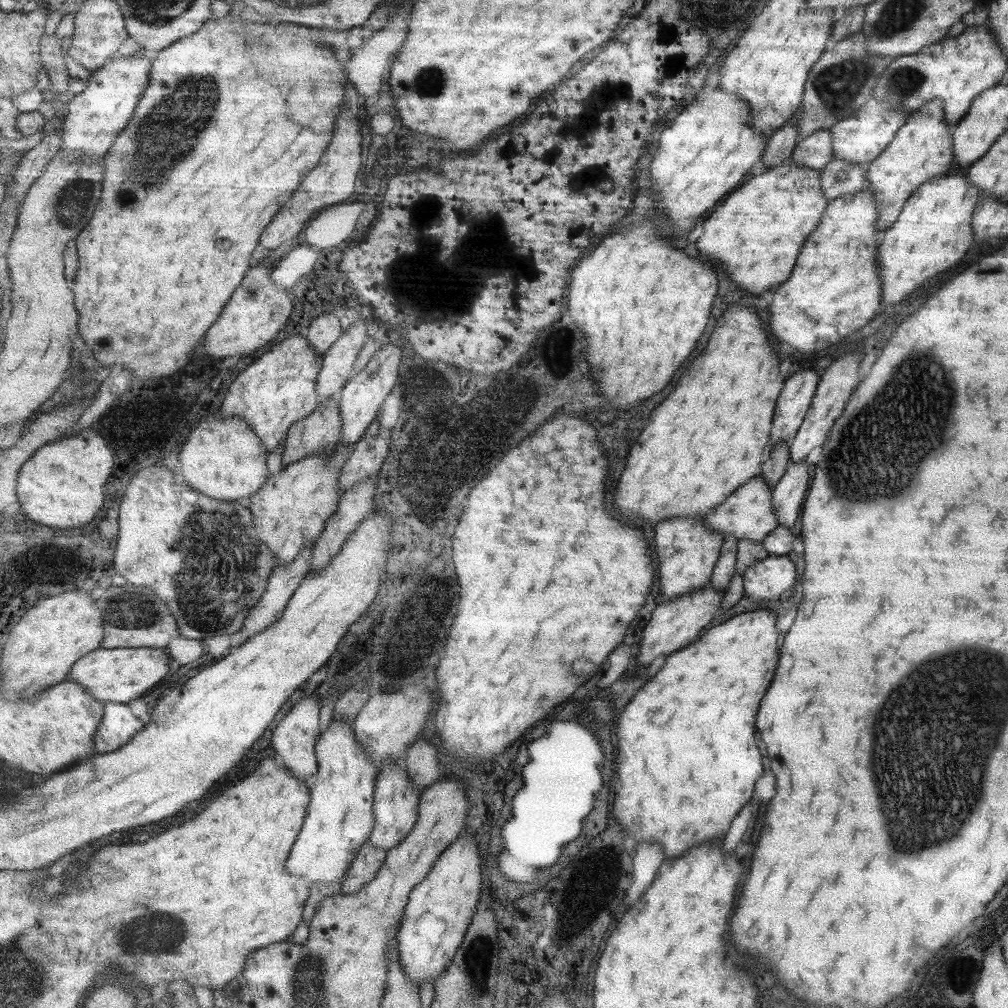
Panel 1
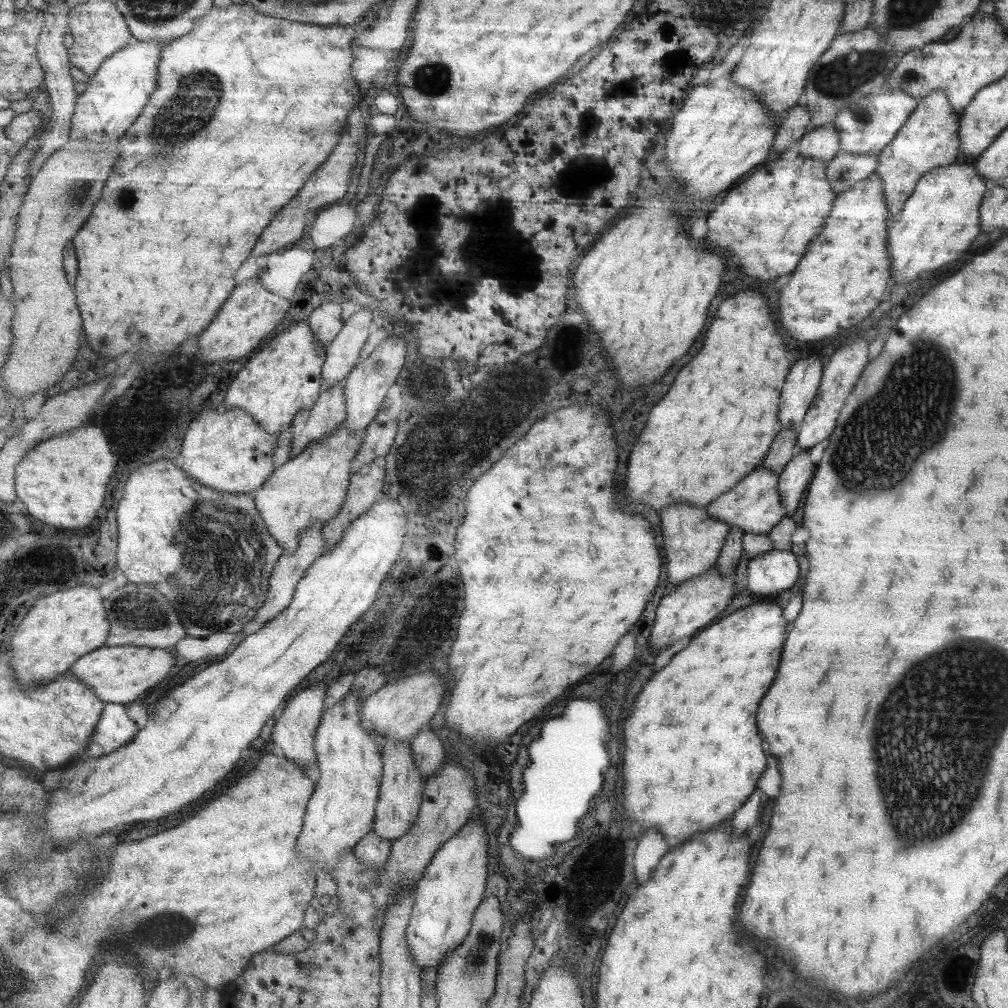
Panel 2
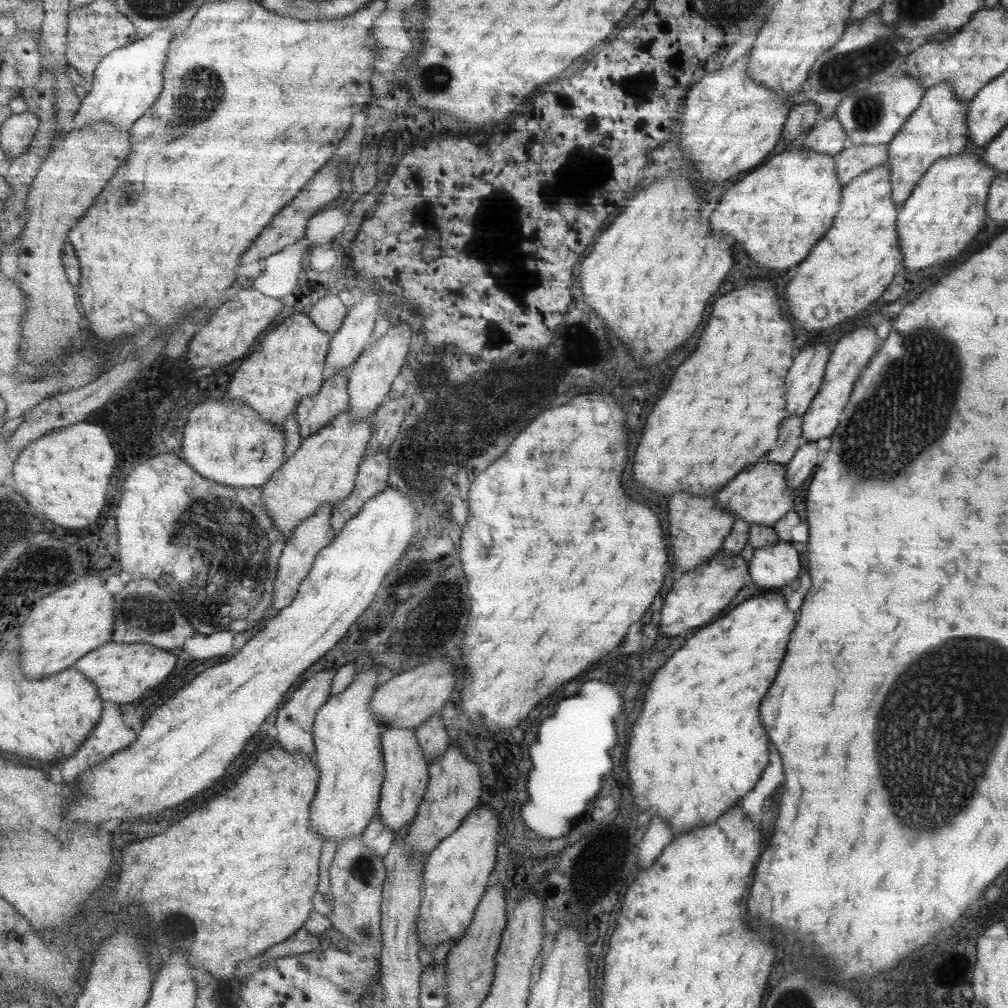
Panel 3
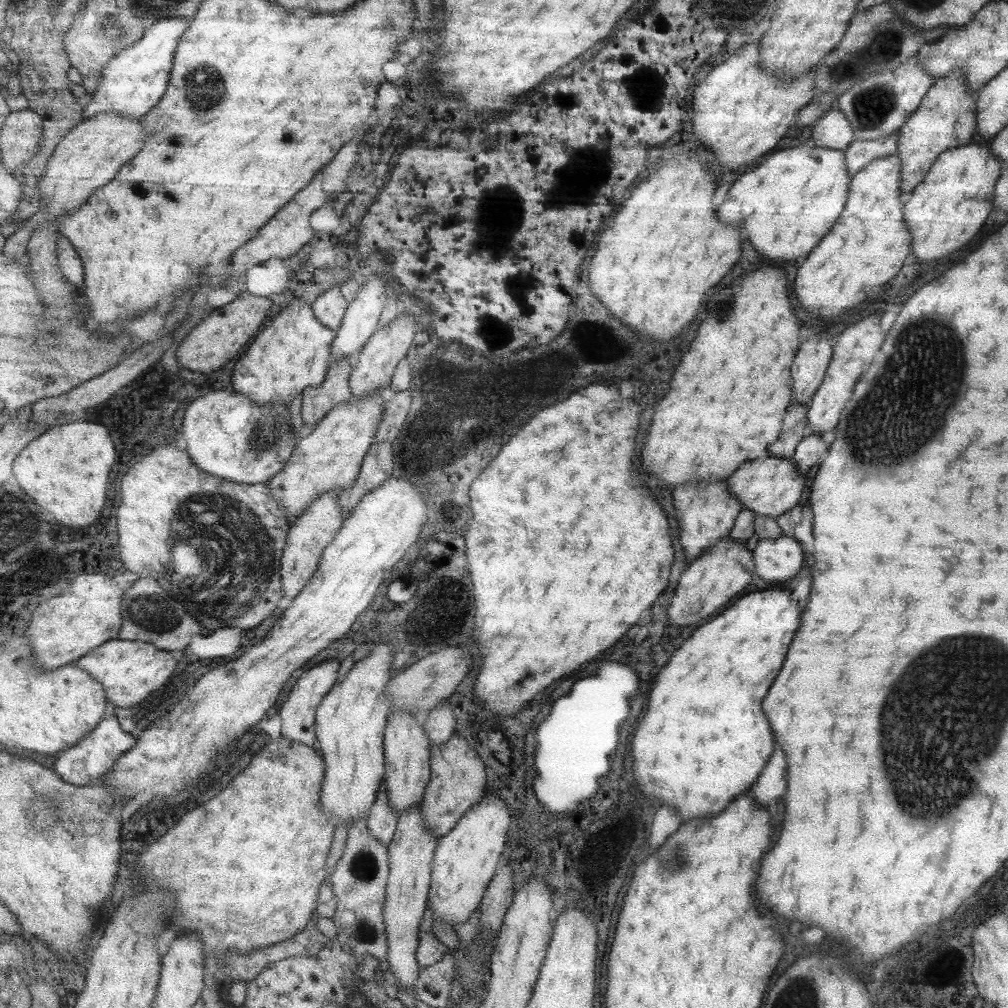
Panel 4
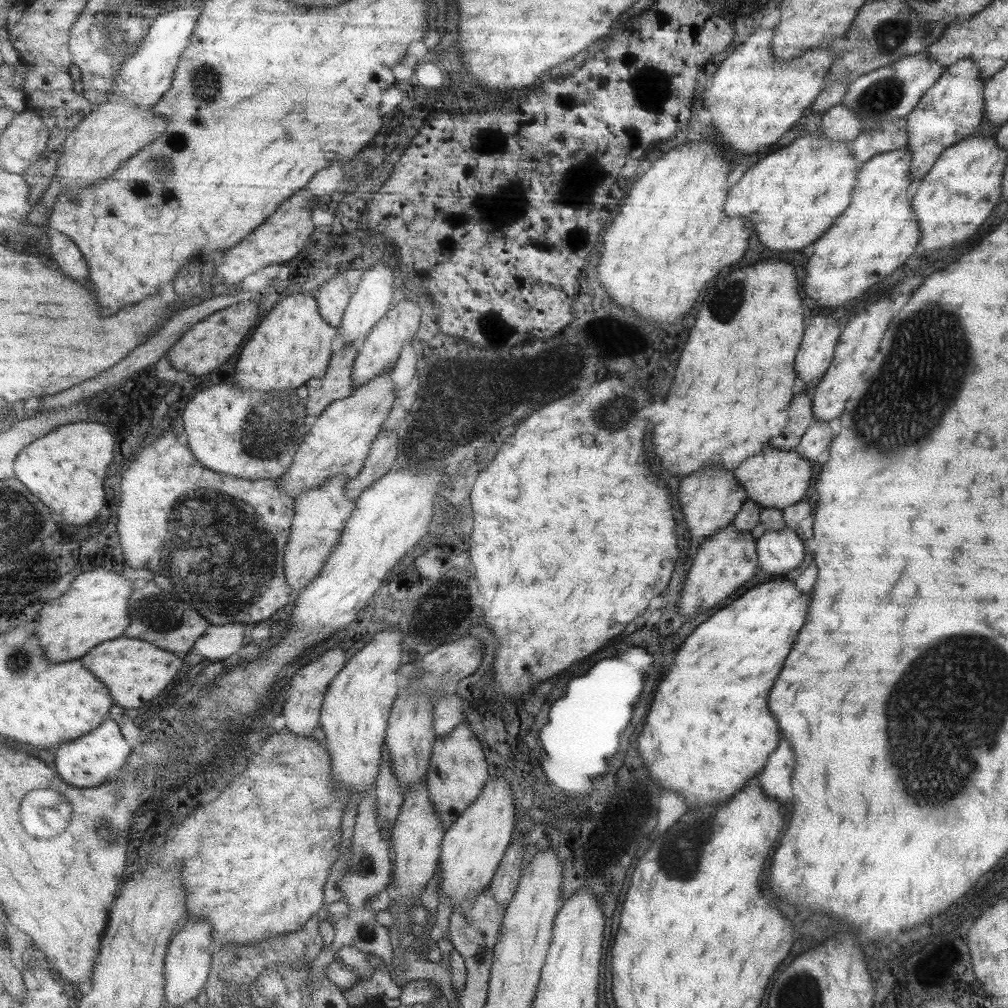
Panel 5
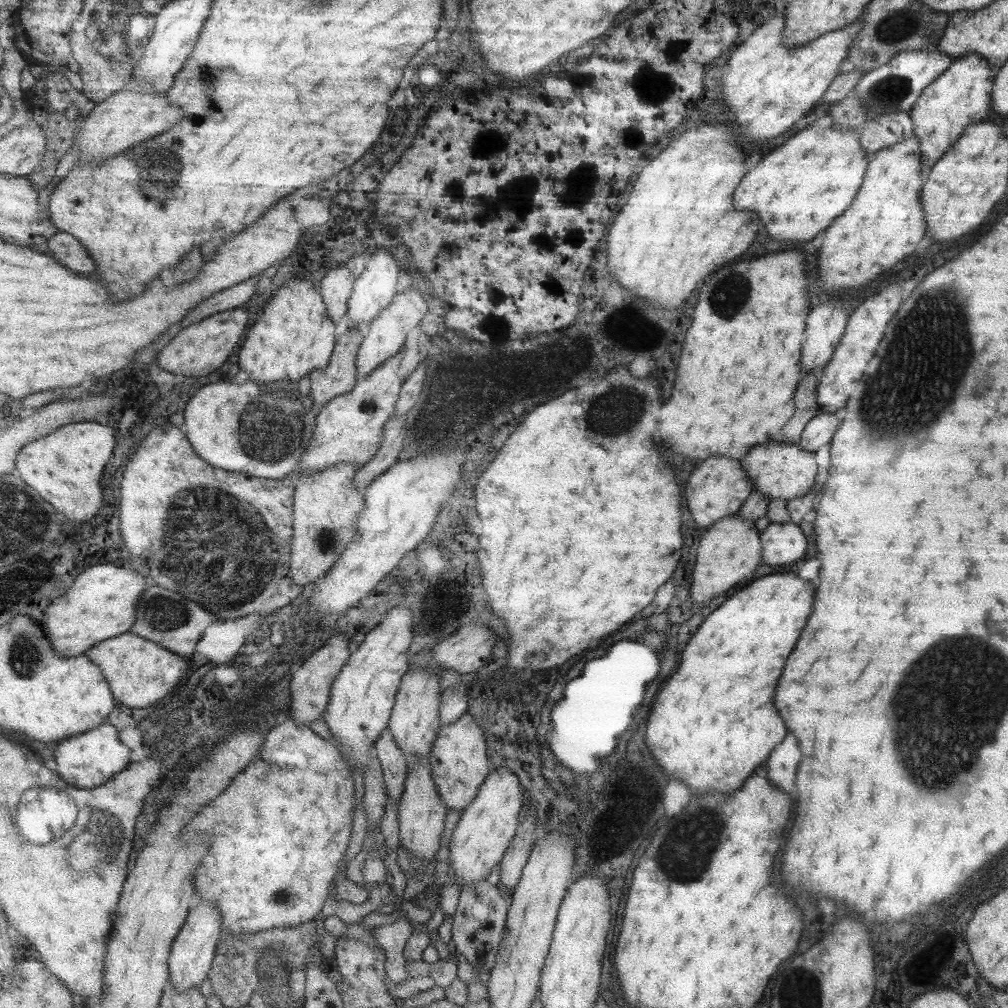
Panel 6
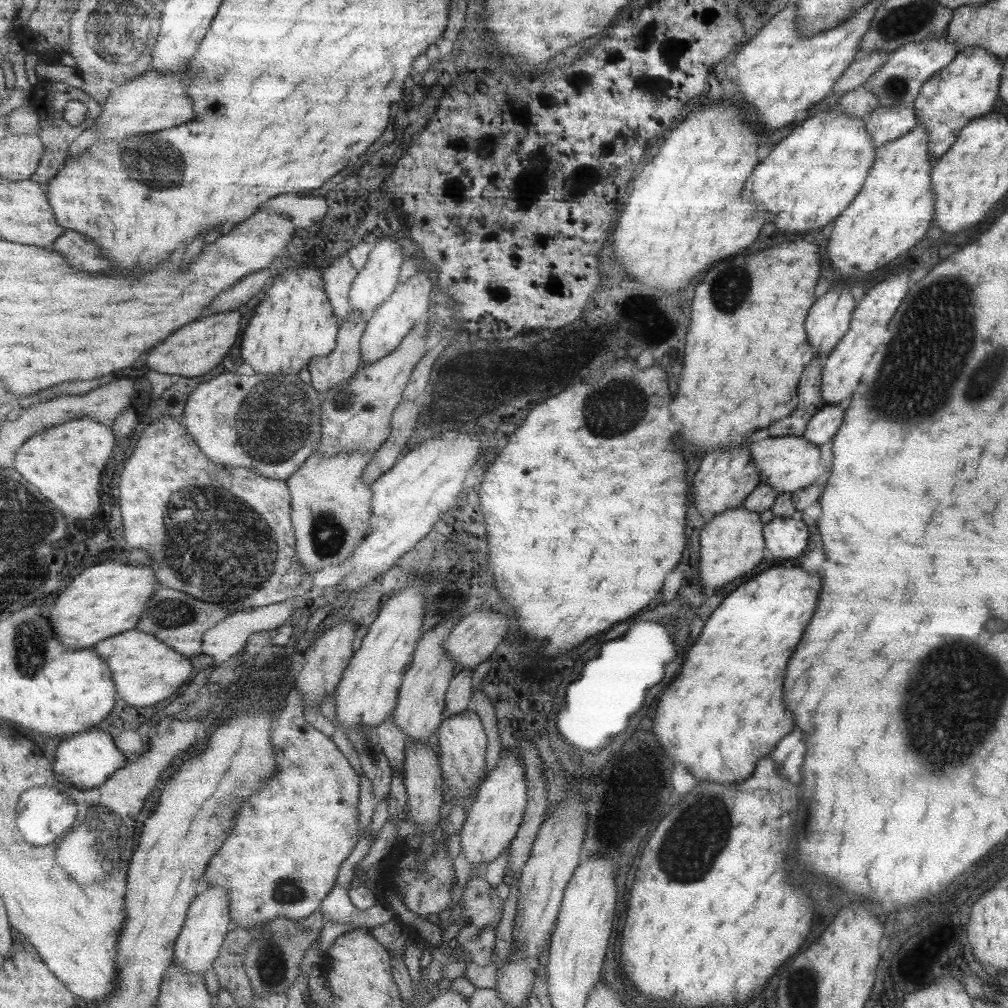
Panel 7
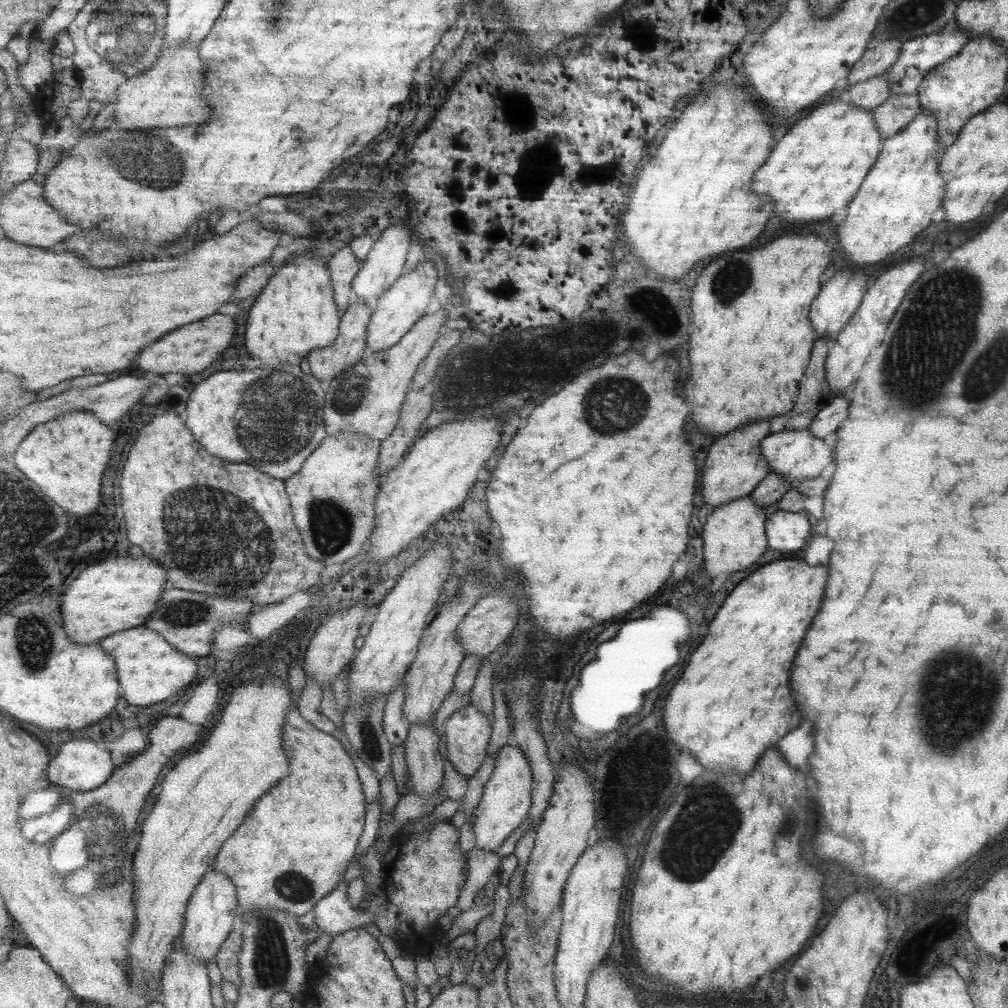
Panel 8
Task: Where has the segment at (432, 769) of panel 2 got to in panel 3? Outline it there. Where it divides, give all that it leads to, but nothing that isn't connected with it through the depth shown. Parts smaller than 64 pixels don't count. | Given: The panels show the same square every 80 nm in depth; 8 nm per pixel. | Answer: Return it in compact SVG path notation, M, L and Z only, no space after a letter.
M439 713L429 717L421 727L416 729L416 733L430 764L434 761L434 758L445 754L450 746L451 736L445 728L443 716Z

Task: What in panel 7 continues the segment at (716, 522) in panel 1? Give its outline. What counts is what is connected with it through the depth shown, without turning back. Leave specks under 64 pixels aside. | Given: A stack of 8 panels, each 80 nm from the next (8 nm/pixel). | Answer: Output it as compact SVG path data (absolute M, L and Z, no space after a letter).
M775 436L775 438L763 438L756 442L749 443L749 458L754 460L760 472L760 482L775 489L778 495L793 494L797 489L813 484L821 474L823 474L823 464L821 464L821 454L815 443L805 440L802 436Z

